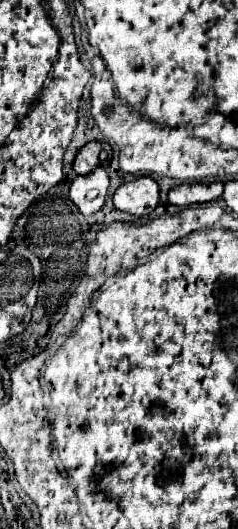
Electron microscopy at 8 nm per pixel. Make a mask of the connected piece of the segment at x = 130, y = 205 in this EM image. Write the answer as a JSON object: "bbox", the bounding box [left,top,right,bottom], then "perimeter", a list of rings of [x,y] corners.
{"bbox":[113,177,159,215],"perimeter":[[[137,177],[129,183],[123,183],[113,195],[113,205],[131,215],[151,213],[157,201],[159,201],[159,187],[151,177]]]}

